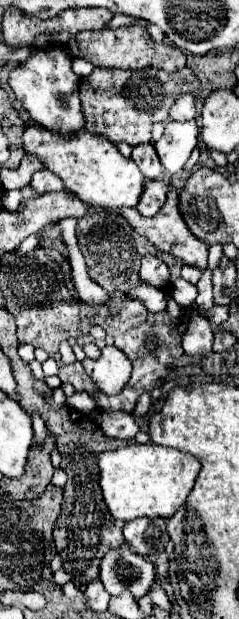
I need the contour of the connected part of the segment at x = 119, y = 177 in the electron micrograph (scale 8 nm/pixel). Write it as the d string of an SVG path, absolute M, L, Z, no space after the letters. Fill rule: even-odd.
M29 124L23 134L23 148L25 152L39 156L45 162L47 170L57 174L65 182L67 190L75 192L79 200L91 206L117 210L117 208L135 208L139 204L145 176L141 174L137 164L131 158L125 158L117 150L117 146L105 136L91 134L87 130L69 136L59 136L37 124Z

